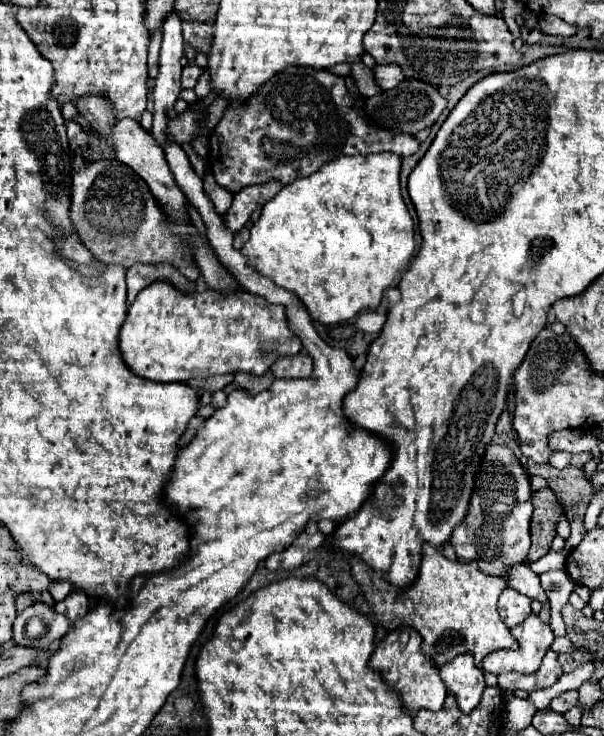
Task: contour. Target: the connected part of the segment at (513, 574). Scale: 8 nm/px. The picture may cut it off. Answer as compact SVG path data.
M528 564L510 566L502 578L504 578L508 588L514 588L514 590L526 594L528 598L538 598L542 604L548 600L542 586L540 586L538 574L534 574Z

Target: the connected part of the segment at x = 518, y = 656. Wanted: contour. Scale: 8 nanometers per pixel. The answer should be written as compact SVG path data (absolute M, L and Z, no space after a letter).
M530 612L528 618L512 628L514 638L518 640L516 650L498 650L490 652L482 662L484 672L502 674L508 670L520 674L532 674L538 670L546 650L554 642L554 632L548 622L542 622L538 614Z

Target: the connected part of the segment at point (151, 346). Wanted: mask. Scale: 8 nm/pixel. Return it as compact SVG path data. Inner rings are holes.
M156 280L136 296L134 304L128 308L126 322L120 330L120 350L122 358L142 378L154 382L186 382L194 376L208 378L212 374L228 374L228 372L252 372L264 374L272 362L280 356L298 354L302 344L298 336L288 328L286 308L266 302L266 298L246 292L244 288L232 292L218 290L202 290L194 294L184 294L168 280Z

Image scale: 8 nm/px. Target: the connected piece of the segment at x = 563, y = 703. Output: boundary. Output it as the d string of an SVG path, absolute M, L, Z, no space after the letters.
M570 690L570 692L564 692L558 698L554 698L550 702L550 708L556 710L556 712L560 712L560 714L564 714L564 712L572 710L576 706L576 702L578 702L578 692L576 690Z

